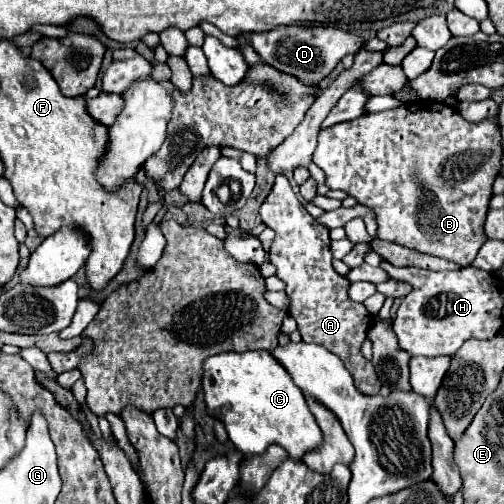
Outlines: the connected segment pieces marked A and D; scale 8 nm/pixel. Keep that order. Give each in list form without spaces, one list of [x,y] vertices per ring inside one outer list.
[[[282,174],[276,176],[272,192],[260,206],[262,222],[276,230],[276,238],[270,248],[270,262],[276,266],[276,276],[286,282],[286,294],[290,298],[290,316],[298,322],[298,332],[308,344],[318,344],[340,356],[344,366],[354,376],[354,384],[362,394],[378,394],[380,380],[370,360],[360,352],[366,340],[368,326],[374,316],[366,306],[348,298],[348,278],[340,276],[332,266],[330,252],[330,228],[312,218],[304,204],[294,194],[290,180]]]
[[[292,24],[292,26],[276,26],[276,30],[268,30],[264,34],[250,34],[250,44],[266,64],[298,76],[300,80],[304,80],[304,84],[314,84],[320,82],[324,76],[328,76],[344,54],[358,52],[364,44],[364,38],[352,36],[336,26]]]

